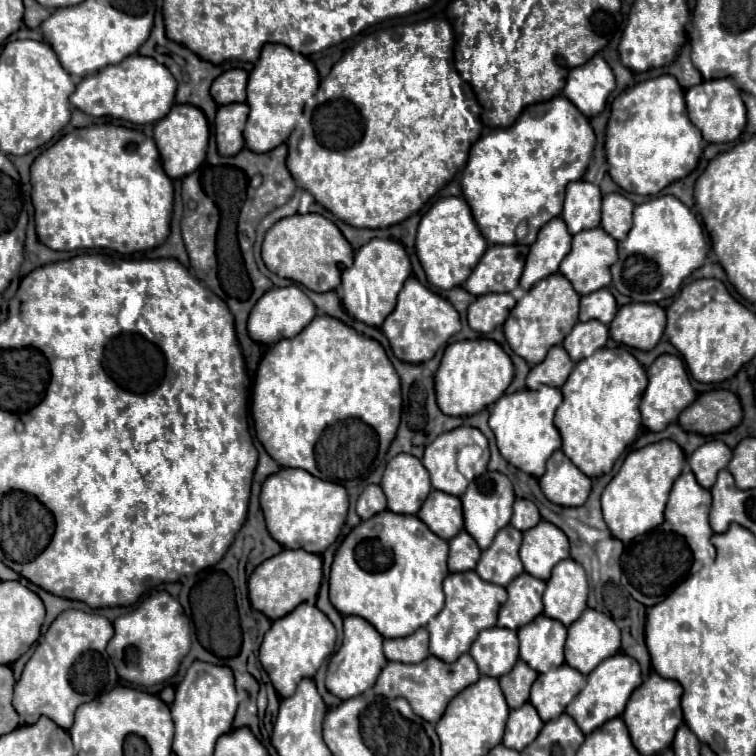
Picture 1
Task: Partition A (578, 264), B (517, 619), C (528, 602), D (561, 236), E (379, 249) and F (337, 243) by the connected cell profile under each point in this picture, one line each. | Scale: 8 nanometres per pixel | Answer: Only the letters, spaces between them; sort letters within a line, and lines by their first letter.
A
B C
D
E
F

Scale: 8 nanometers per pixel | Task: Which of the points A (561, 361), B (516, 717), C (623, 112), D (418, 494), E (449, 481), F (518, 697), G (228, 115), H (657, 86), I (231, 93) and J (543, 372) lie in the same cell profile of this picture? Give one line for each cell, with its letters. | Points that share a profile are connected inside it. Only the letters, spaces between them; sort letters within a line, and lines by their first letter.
A J
B
C H
D
E
F
G
I

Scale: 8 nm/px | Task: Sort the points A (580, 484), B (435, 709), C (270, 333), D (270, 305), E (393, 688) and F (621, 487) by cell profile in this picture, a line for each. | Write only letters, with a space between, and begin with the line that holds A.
A
B E
C D
F

